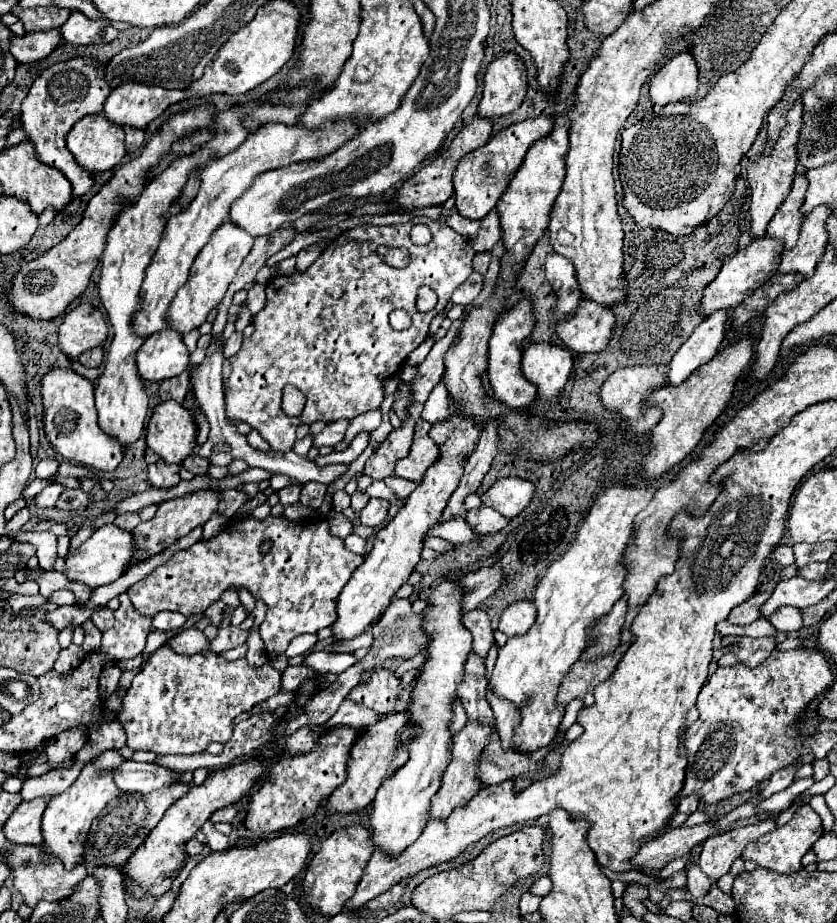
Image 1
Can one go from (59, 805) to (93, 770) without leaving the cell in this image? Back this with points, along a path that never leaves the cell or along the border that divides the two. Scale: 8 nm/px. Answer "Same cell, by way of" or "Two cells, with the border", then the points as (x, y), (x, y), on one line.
Same cell, by way of (76, 805)

